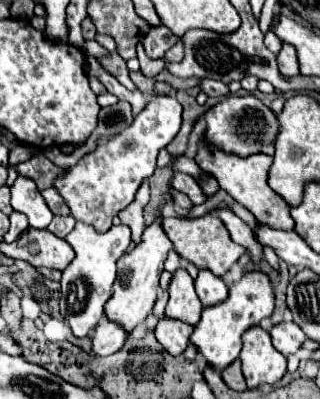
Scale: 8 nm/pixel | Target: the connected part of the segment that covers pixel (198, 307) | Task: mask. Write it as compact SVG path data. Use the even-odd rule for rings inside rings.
M179 269L169 285L169 303L165 315L171 319L179 319L189 325L197 325L201 319L203 305L199 303L199 297L195 295L193 279L185 269Z

